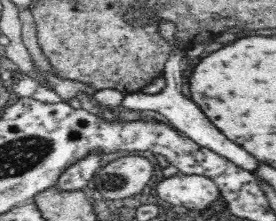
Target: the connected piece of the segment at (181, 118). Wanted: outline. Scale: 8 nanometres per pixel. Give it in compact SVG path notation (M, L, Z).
M159 20L158 34L162 36L169 44L171 44L170 52L168 58L166 59L164 69L164 79L167 81L167 86L158 95L147 95L141 91L135 94L125 94L122 106L125 110L153 110L157 111L163 116L167 117L171 122L171 125L182 133L186 135L187 138L191 139L193 142L197 143L199 146L214 151L215 153L222 155L225 159L237 164L239 167L243 167L245 171L253 172L257 163L257 159L253 155L249 155L247 151L243 151L241 147L237 147L235 143L231 143L215 125L209 123L209 119L201 113L201 109L183 97L181 93L181 87L183 87L183 79L181 79L181 61L185 57L185 47L183 44L175 38L175 33L177 33L177 27L175 27L175 22L171 20Z

